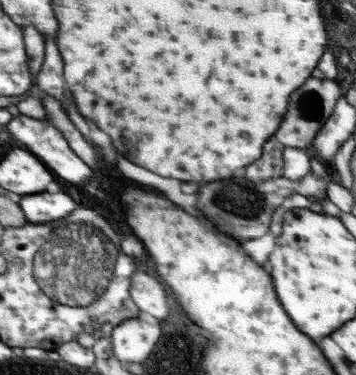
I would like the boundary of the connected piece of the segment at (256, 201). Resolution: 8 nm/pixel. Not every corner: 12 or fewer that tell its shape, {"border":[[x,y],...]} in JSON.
{"border":[[246,176],[201,188],[197,208],[239,241],[265,236],[292,194],[320,198],[335,180]]}

